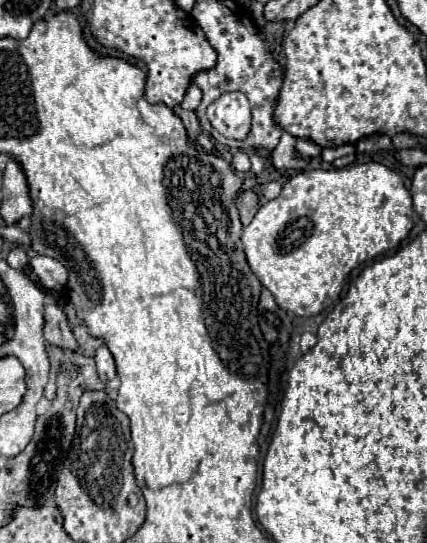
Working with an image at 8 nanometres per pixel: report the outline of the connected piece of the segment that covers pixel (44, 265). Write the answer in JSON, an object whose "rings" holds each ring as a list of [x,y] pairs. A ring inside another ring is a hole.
{"rings":[[[35,255],[29,265],[45,289],[61,289],[67,283],[67,269],[57,259]]]}

